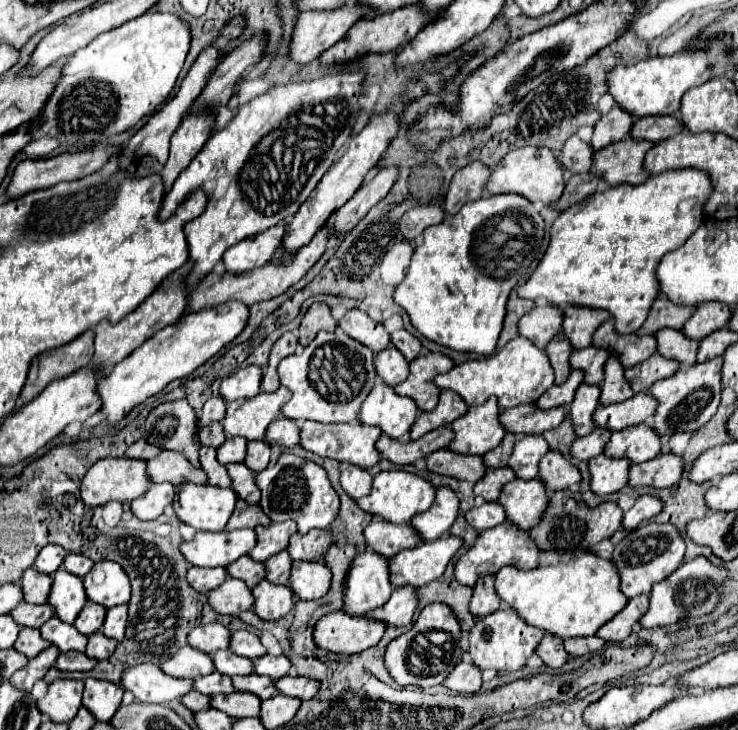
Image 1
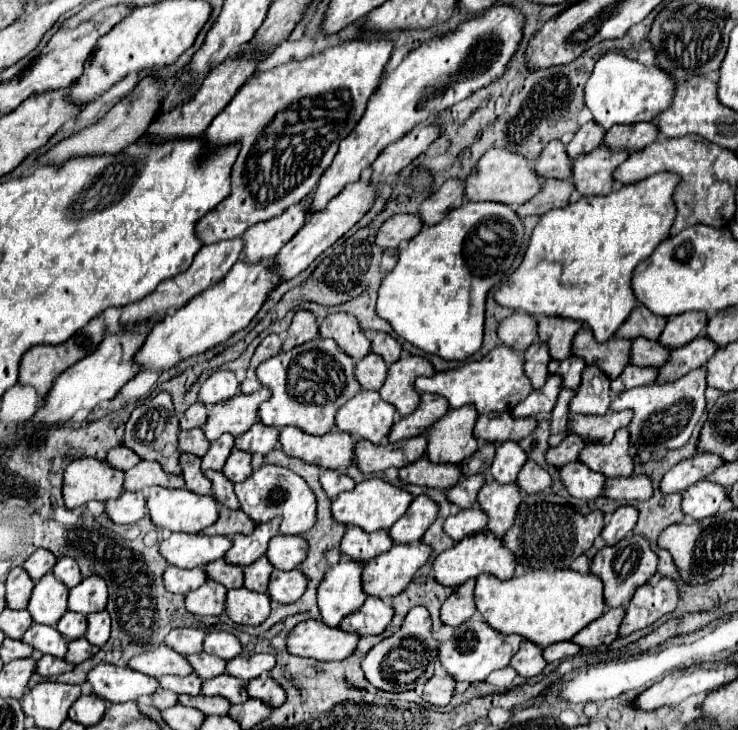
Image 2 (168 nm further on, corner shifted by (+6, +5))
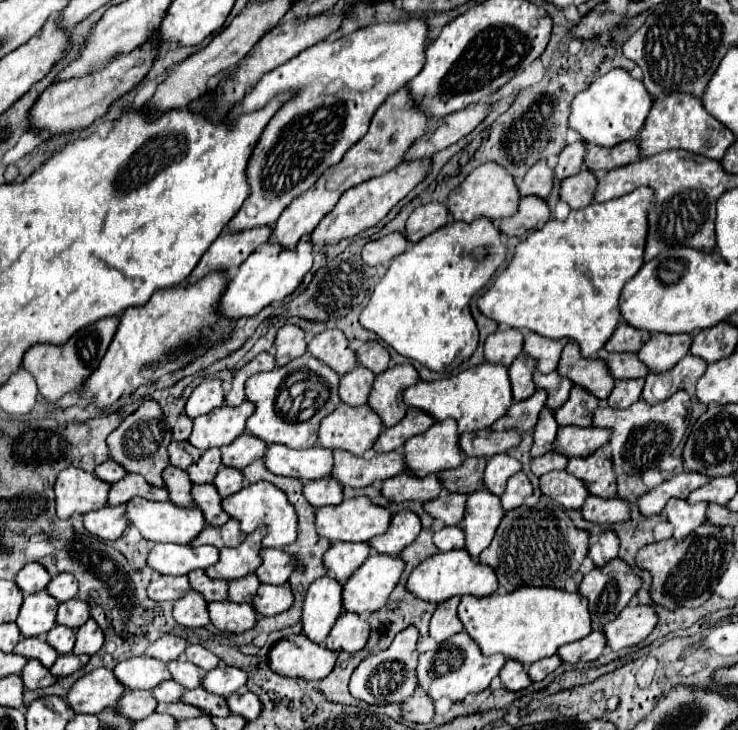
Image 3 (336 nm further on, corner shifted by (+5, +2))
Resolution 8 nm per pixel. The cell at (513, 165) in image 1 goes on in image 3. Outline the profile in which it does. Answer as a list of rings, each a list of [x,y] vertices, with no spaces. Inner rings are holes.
[[[485,163],[477,169],[473,169],[465,177],[465,181],[449,193],[447,209],[453,217],[453,221],[473,223],[473,219],[477,219],[477,217],[487,217],[495,223],[503,217],[513,215],[513,211],[517,211],[517,207],[519,207],[519,199],[521,199],[521,195],[513,183],[513,177],[501,165]]]

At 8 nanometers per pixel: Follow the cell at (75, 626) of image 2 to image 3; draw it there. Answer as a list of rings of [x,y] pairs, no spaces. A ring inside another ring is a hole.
[[[55,625],[45,641],[59,653],[59,655],[65,655],[65,653],[71,653],[73,649],[73,643],[75,643],[75,631],[69,629],[69,627],[63,627],[63,625]]]

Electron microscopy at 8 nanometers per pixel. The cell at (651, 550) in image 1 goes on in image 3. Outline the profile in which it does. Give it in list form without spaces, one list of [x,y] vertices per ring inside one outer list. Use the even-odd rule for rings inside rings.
[[[613,559],[605,567],[587,573],[579,585],[579,593],[589,603],[591,621],[605,625],[627,607],[639,585],[641,579],[629,565],[621,559]]]

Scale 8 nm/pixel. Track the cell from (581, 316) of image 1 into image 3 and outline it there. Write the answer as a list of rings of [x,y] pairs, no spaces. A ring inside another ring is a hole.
[[[533,331],[523,333],[523,353],[531,355],[537,361],[537,371],[539,373],[549,373],[555,371],[557,359],[565,347],[567,339],[545,339]]]

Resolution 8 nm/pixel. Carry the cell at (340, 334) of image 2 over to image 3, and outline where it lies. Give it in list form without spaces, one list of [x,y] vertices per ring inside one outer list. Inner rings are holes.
[[[327,329],[315,335],[307,343],[307,353],[311,353],[315,359],[321,359],[321,363],[333,367],[337,375],[345,375],[347,371],[357,367],[357,357],[349,349],[347,337],[339,329]]]

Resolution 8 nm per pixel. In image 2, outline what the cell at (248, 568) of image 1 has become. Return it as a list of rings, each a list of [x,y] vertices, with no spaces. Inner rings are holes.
[[[220,558],[220,560],[212,562],[212,564],[206,564],[204,570],[206,570],[208,578],[212,578],[214,582],[224,584],[228,590],[230,588],[240,588],[244,584],[242,568],[234,566],[234,564],[228,564],[224,558]]]

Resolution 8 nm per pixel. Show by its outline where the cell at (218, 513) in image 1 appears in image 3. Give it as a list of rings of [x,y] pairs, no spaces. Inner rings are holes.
[[[135,497],[127,503],[125,517],[129,525],[137,527],[143,535],[143,539],[153,543],[177,543],[177,545],[189,545],[205,527],[203,513],[197,507],[177,507],[171,501],[157,503],[157,501],[145,501],[141,497]]]

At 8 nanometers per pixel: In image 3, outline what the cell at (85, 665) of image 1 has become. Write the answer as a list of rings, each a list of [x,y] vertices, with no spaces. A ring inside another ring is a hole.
[[[31,659],[23,671],[21,671],[21,679],[23,679],[23,685],[27,689],[41,689],[41,687],[49,687],[57,681],[57,677],[53,677],[49,673],[49,669],[41,667],[41,663],[37,663],[35,659]]]

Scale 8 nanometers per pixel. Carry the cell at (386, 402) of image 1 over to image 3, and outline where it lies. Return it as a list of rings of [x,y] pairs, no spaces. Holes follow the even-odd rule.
[[[341,403],[331,415],[327,415],[319,425],[317,447],[323,449],[343,449],[353,455],[363,455],[373,449],[383,425],[369,405],[349,407]]]

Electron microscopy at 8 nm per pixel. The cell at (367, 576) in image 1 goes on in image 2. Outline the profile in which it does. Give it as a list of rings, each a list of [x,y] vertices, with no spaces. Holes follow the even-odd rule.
[[[342,560],[326,572],[318,588],[322,622],[338,626],[344,616],[356,612],[356,608],[364,604],[366,594],[362,590],[362,570],[364,564],[356,564],[356,560]]]

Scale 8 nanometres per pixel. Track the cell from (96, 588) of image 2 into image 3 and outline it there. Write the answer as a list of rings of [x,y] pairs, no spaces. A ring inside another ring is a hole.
[[[69,599],[59,605],[57,609],[57,623],[77,629],[89,619],[89,605],[79,599]]]

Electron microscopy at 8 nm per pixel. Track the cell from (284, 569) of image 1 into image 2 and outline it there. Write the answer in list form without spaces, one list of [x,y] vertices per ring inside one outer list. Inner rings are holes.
[[[262,556],[260,560],[256,560],[254,564],[244,568],[244,586],[254,592],[266,592],[272,570],[274,568],[272,568],[272,564],[268,564],[268,558]]]

